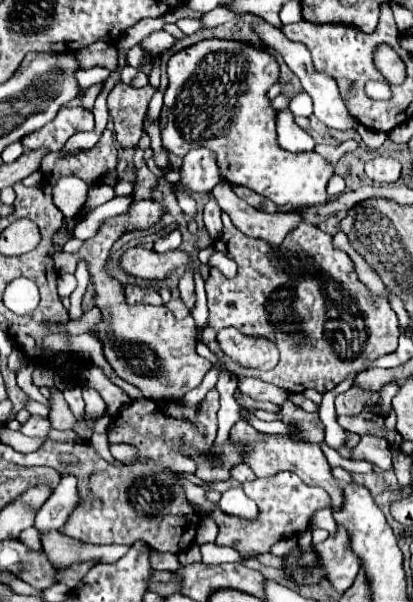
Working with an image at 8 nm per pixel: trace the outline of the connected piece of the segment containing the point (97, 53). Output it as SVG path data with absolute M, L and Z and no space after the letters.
M97 41L81 51L75 53L81 61L81 67L83 69L89 69L89 67L95 67L95 65L101 65L101 67L107 67L109 71L115 71L119 67L119 61L117 61L117 49L105 41Z

